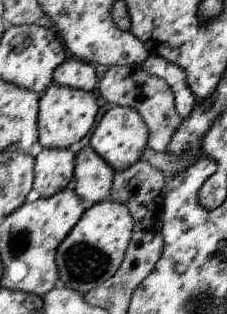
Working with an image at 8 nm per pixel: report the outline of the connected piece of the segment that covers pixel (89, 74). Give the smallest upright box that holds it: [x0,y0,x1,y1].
[53,57,98,92]

